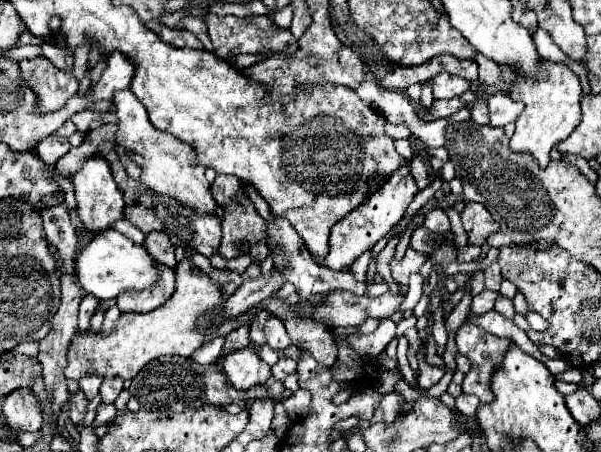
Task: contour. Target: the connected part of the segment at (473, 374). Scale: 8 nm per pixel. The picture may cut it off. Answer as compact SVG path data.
M470 325L469 330L464 329L468 327L462 328L456 336L456 344L458 350L464 356L468 356L472 362L472 368L466 374L462 388L466 394L478 396L482 404L488 404L488 400L492 400L492 388L490 388L492 368L496 368L496 364L504 360L504 352L508 352L508 344L514 342L510 338L492 336L484 332L480 326Z

